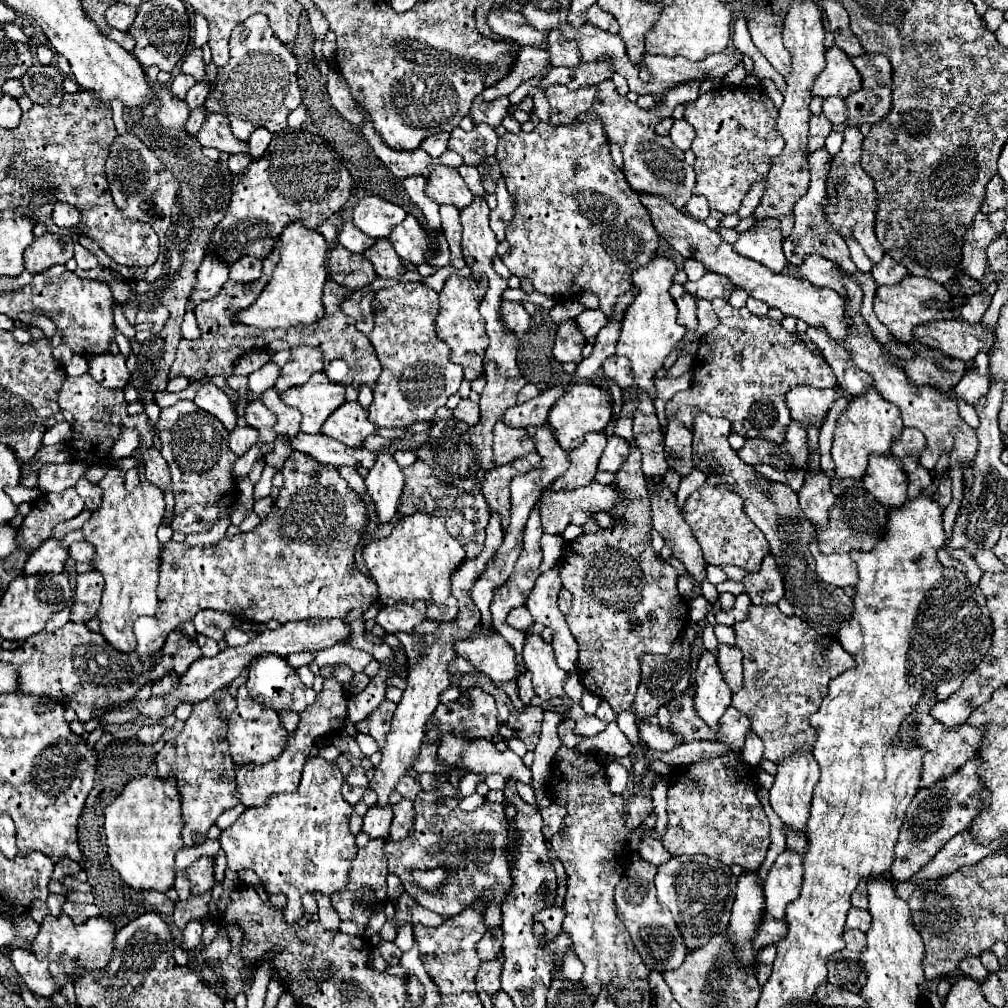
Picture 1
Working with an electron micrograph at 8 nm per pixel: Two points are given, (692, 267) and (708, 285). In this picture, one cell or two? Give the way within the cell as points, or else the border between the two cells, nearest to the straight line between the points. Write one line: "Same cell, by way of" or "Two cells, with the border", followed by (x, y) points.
Two cells, with the border (689, 281), (699, 280), (699, 278), (702, 278), (705, 275), (706, 271)

